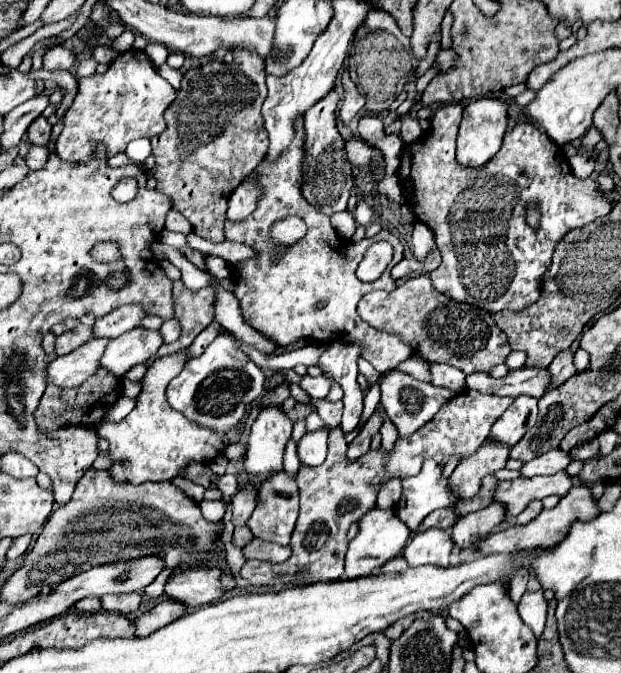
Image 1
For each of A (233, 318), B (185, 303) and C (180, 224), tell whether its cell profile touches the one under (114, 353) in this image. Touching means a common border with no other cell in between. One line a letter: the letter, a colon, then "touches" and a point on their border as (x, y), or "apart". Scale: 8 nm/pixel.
A: apart
B: touches (155, 353)
C: apart

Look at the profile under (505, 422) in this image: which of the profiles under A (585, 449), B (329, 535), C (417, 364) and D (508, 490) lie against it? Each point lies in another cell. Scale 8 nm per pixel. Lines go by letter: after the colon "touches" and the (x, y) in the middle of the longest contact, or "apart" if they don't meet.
A: apart
B: touches (499, 417)
C: apart
D: apart

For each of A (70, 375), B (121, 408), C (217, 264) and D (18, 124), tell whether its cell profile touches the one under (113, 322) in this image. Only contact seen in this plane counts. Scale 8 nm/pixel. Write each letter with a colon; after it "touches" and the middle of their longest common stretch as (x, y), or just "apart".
A: touches (101, 337)
B: apart
C: apart
D: apart

